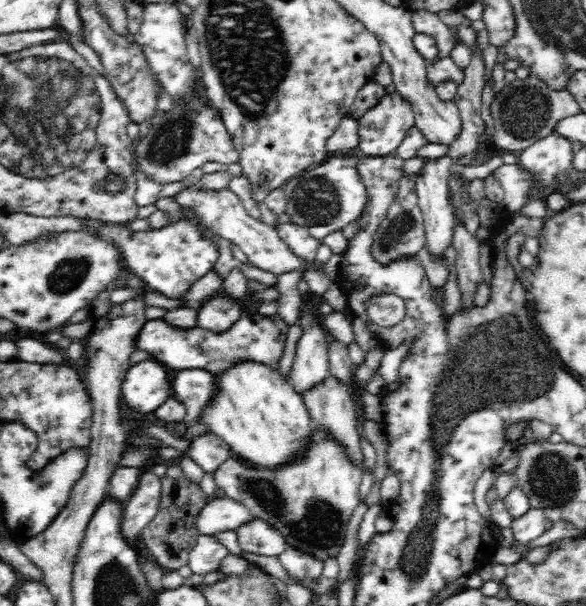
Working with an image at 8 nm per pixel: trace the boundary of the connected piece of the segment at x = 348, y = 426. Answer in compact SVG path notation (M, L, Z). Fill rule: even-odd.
M331 375L327 380L321 380L321 384L315 384L315 388L298 393L301 395L314 424L323 431L329 431L336 440L346 446L348 456L362 464L363 457L361 457L361 449L359 449L359 435L361 434L359 422L361 419L357 403L351 398L350 387Z

